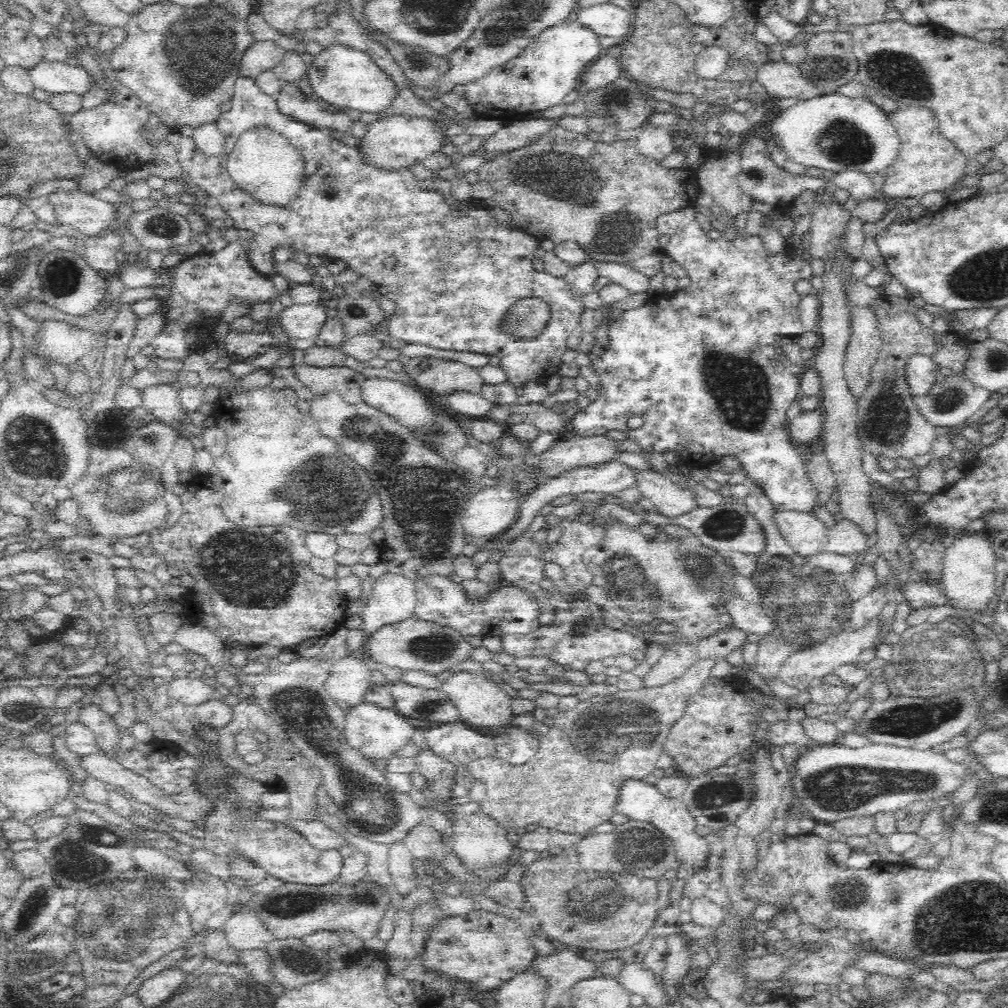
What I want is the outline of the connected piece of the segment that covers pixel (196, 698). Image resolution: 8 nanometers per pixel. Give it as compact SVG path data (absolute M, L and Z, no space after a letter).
M189 675L173 679L168 687L168 697L186 706L204 704L213 699L216 691L204 678L191 678Z

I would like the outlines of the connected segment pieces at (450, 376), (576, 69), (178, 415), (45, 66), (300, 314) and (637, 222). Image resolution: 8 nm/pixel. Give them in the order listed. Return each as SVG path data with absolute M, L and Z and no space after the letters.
M435 357L406 358L403 360L402 370L413 378L413 384L425 393L430 389L438 394L452 390L480 393L483 387L479 368L468 366L458 360Z
M571 18L548 26L506 64L466 83L466 100L477 116L504 121L522 112L541 111L563 104L564 97L579 83L581 74L602 56L600 38L588 26Z
M157 384L149 386L142 391L142 404L154 418L164 421L174 427L176 432L184 432L186 420L189 419L187 410L182 406L180 400L180 385Z
M42 61L29 69L36 89L52 94L86 94L96 85L94 78L82 66L72 66L62 61Z
M325 295L321 300L310 304L293 304L286 307L281 312L279 321L283 331L292 338L314 339L329 319L326 315L326 305L330 303L330 298Z
M551 122L547 132L534 143L500 153L493 160L485 161L476 172L480 182L488 182L494 188L492 201L511 215L520 231L539 242L551 239L556 245L575 240L600 263L625 264L652 278L661 270L660 260L665 256L658 244L657 219L695 205L700 190L695 171L663 168L658 161L640 156L635 145L636 139L593 142L584 134L564 130Z

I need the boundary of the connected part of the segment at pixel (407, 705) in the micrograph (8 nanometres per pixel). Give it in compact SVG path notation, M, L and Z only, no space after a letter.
M400 680L391 684L388 692L394 698L394 708L402 716L410 716L416 720L426 718L438 723L461 720L456 705L442 690L424 690L420 686L410 686L408 682Z

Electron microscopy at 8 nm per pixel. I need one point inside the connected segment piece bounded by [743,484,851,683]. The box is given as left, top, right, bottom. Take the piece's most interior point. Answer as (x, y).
(806, 611)

